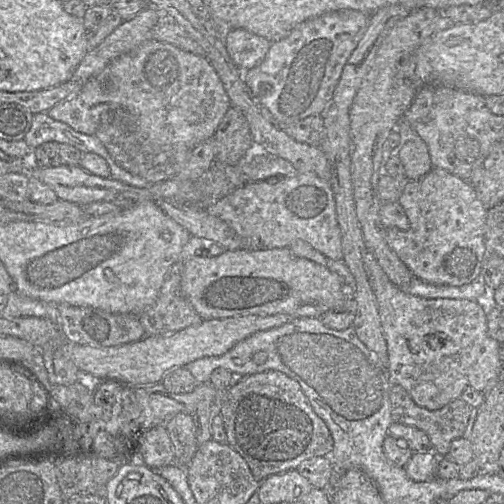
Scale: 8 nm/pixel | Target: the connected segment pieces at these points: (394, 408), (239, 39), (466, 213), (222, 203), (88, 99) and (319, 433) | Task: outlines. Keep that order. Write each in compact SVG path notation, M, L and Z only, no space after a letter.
M392 384L390 402L393 422L414 426L424 431L434 447L434 453L439 457L447 455L454 439L463 437L472 411L472 407L461 398L447 403L440 409L426 409L416 404L409 393L399 384Z
M244 29L231 30L225 42L232 62L242 72L258 66L265 58L271 42Z
M433 167L422 178L408 181L398 202L408 217L409 228L387 228L387 242L415 278L435 285L462 286L479 276L487 256L484 238L487 209L469 182Z
M297 173L293 176L271 177L248 183L204 207L208 213L228 223L239 235L257 239L259 248L289 248L295 240L303 240L326 257L334 261L343 260L342 235L337 221L333 190L330 182L315 174Z
M150 40L112 60L80 92L46 113L77 132L95 135L99 126L108 122L109 111L125 109L136 116L138 132L151 142L161 146L184 144L194 149L215 135L230 106L217 72L204 57Z
M270 370L244 377L236 377L232 385L220 395L220 406L218 408L218 412L223 419L223 424L227 436L226 443L246 461L253 477L259 483L263 482L267 477L271 475L284 473L289 470L295 470L304 460L314 457L330 456L332 452L334 442L327 425L314 412L299 383L280 371Z

